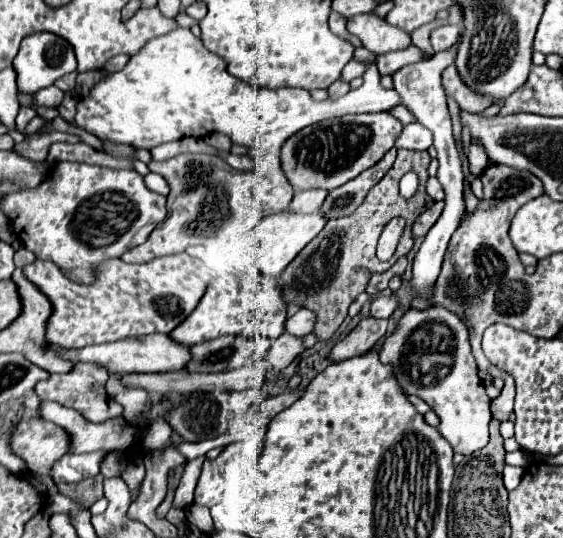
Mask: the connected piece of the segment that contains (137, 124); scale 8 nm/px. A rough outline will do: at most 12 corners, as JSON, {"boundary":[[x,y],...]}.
{"boundary":[[190,28],[150,40],[74,120],[146,150],[224,132],[280,148],[326,118],[400,104],[364,84],[314,102],[226,72]]}

